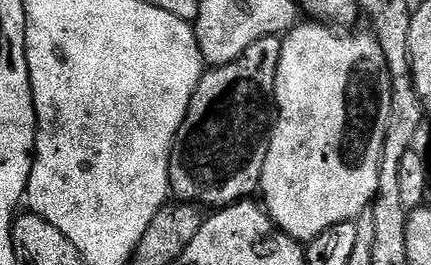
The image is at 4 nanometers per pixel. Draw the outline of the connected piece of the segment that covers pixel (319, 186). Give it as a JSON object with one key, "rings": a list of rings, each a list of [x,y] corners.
{"rings":[[[324,22],[297,23],[283,37],[282,54],[278,62],[278,74],[276,75],[276,99],[274,101],[274,127],[270,146],[266,154],[266,162],[262,166],[262,178],[258,189],[259,195],[264,195],[262,207],[268,213],[280,231],[293,236],[294,239],[307,242],[318,238],[322,230],[330,230],[330,226],[338,226],[355,221],[356,217],[365,215],[370,205],[376,199],[378,190],[378,166],[382,158],[382,146],[386,138],[386,122],[390,122],[390,102],[392,101],[392,83],[388,77],[386,58],[382,54],[380,41],[371,31],[352,32],[356,30],[341,30],[336,26],[329,26]]]}

